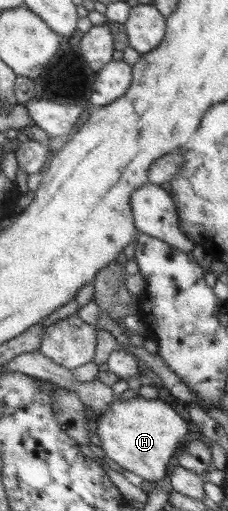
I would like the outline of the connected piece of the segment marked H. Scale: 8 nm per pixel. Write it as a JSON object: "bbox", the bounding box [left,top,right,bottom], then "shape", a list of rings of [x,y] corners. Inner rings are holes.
{"bbox":[97,396,189,483],"shape":[[[137,396],[129,400],[116,399],[107,407],[103,417],[99,417],[97,422],[97,437],[101,440],[101,449],[105,455],[127,471],[133,471],[143,477],[146,481],[157,481],[165,483],[167,480],[167,463],[175,455],[177,449],[183,445],[183,437],[189,431],[189,422],[187,422],[177,411],[165,403],[165,398],[147,399],[143,396]]]}

